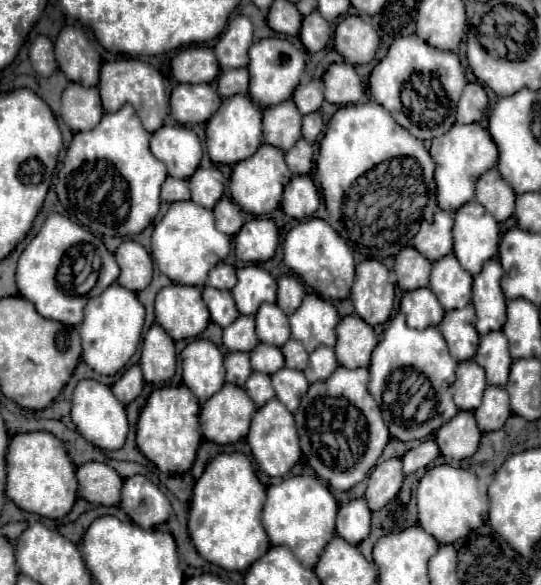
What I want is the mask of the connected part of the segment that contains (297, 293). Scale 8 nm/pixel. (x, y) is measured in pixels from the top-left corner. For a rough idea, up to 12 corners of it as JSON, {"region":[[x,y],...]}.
{"region":[[296,276],[278,278],[276,304],[286,314],[300,306],[306,288]]}

